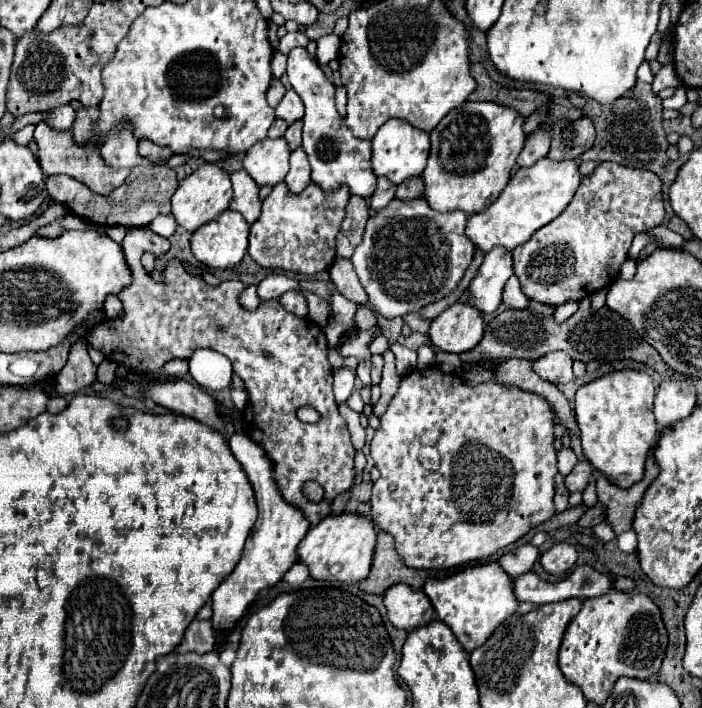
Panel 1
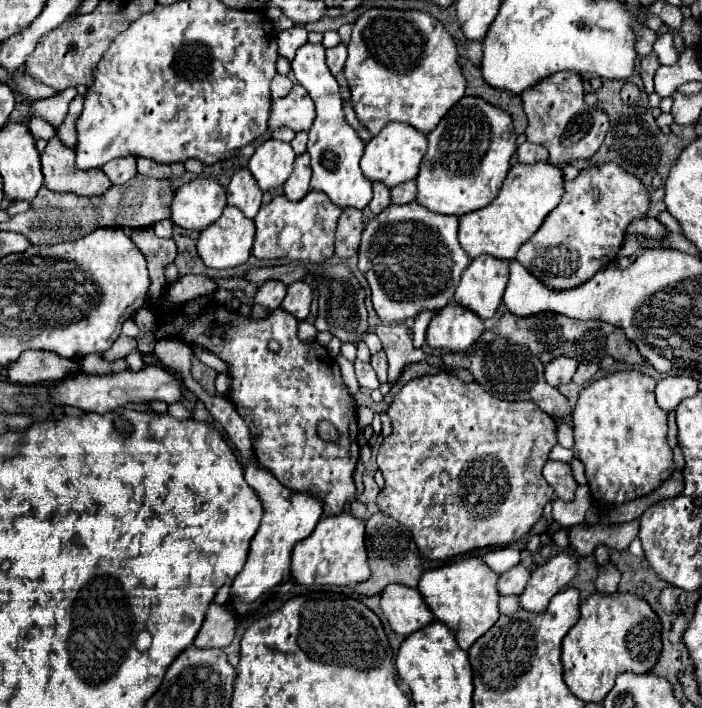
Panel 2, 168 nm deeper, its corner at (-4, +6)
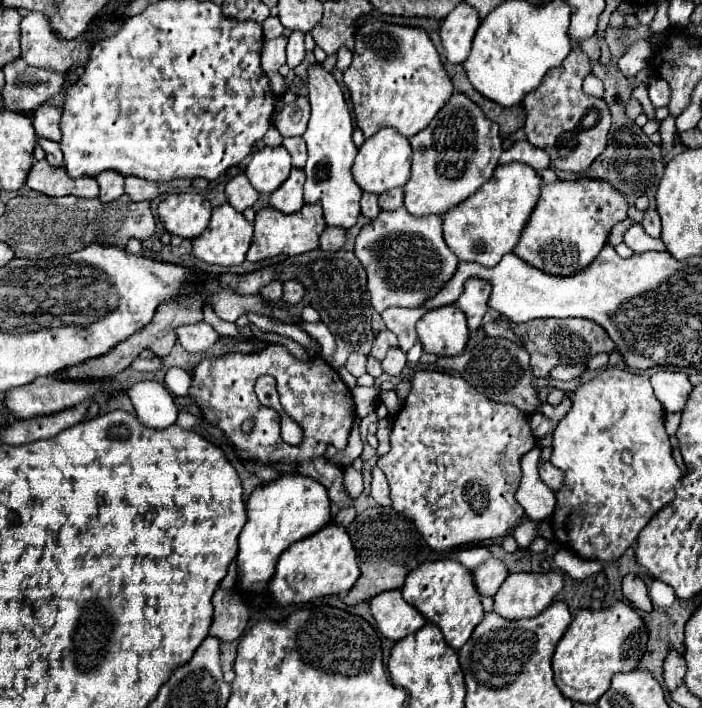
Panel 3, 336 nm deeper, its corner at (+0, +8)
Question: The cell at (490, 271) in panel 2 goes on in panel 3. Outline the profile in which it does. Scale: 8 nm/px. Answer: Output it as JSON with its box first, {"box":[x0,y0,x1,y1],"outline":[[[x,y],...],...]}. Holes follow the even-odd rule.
{"box":[456,278,490,330],"outline":[[[470,278],[470,282],[466,282],[466,290],[462,292],[462,298],[458,298],[456,306],[466,314],[470,330],[480,328],[482,316],[488,310],[488,298],[490,298],[488,282],[478,282],[478,278]]]}

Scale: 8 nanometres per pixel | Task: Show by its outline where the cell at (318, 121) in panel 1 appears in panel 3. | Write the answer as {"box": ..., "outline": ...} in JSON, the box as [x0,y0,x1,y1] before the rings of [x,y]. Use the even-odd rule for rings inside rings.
{"box":[304,64,362,230],"outline":[[[320,64],[308,68],[308,100],[312,100],[312,114],[304,140],[308,144],[308,162],[304,166],[306,184],[304,184],[304,202],[320,204],[324,210],[324,222],[332,228],[350,230],[360,216],[360,196],[362,190],[352,178],[352,162],[356,158],[356,146],[352,142],[352,116],[344,102],[342,90]]]}

